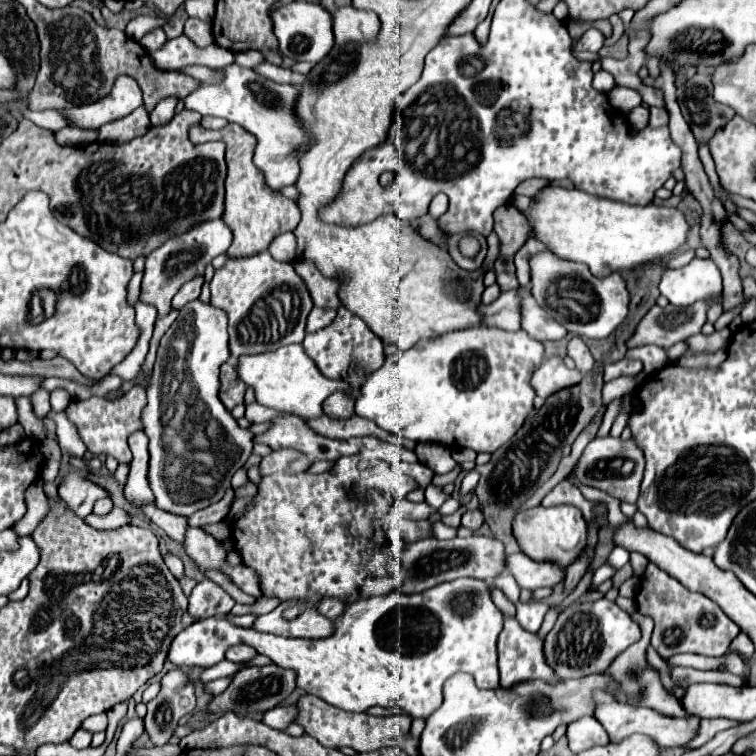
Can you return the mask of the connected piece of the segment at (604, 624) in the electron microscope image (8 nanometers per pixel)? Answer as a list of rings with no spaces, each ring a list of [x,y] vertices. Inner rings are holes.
[[[600,599],[592,603],[572,603],[558,615],[556,625],[546,635],[546,659],[564,679],[576,679],[600,673],[610,661],[640,637],[640,627],[614,601]]]

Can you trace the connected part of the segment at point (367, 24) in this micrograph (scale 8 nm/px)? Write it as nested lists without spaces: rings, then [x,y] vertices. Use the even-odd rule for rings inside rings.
[[[342,7],[334,13],[334,37],[336,45],[354,43],[370,43],[376,39],[380,31],[380,21],[376,13],[358,11],[354,7]]]

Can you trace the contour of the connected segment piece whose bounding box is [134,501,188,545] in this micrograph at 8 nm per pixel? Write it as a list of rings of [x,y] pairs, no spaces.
[[[154,501],[146,503],[146,505],[134,505],[138,511],[142,511],[152,523],[156,523],[170,539],[178,541],[180,545],[184,543],[186,539],[186,529],[188,529],[188,517],[180,517],[180,515],[174,515],[174,513],[168,513],[164,509],[158,509]]]

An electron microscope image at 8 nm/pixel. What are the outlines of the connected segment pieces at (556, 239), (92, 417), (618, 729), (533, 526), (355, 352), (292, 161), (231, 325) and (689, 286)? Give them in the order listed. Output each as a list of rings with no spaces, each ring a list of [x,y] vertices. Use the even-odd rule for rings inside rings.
[[[544,187],[528,211],[530,229],[536,231],[536,239],[548,245],[558,257],[578,261],[590,267],[596,277],[606,277],[614,271],[630,271],[642,263],[650,263],[660,257],[668,257],[680,251],[688,241],[690,223],[676,207],[650,205],[626,205],[622,201],[610,201],[580,189]]]
[[[132,387],[124,397],[116,401],[108,401],[102,397],[90,397],[88,401],[70,401],[64,413],[76,425],[82,443],[92,455],[114,457],[118,463],[130,463],[132,453],[128,447],[128,437],[134,431],[144,429],[144,423],[142,423],[144,407],[146,407],[146,391]]]
[[[594,691],[592,693],[592,701],[594,701],[594,717],[602,723],[602,727],[606,729],[608,737],[612,743],[620,743],[626,737],[634,735],[634,733],[642,733],[648,735],[652,741],[656,741],[656,745],[660,747],[680,747],[688,743],[688,737],[696,733],[700,719],[690,717],[690,721],[678,721],[674,717],[666,717],[654,709],[646,709],[646,707],[630,707],[626,703],[618,703],[614,701],[614,697],[610,697],[610,693],[606,691]]]
[[[558,505],[558,507],[532,507],[514,519],[514,537],[520,549],[534,561],[542,563],[556,563],[560,569],[572,565],[582,551],[588,547],[588,523],[574,509],[572,505]]]
[[[346,307],[338,309],[336,319],[328,327],[324,327],[316,333],[308,333],[302,347],[308,353],[308,357],[312,357],[316,361],[318,369],[328,379],[342,379],[354,367],[360,367],[364,377],[368,377],[370,373],[378,371],[384,363],[384,345],[382,345],[382,341],[368,329],[368,325],[358,315],[354,315]]]
[[[236,63],[224,67],[224,81],[218,85],[200,85],[190,97],[184,99],[184,109],[196,111],[200,115],[224,117],[230,123],[238,123],[250,133],[256,135],[258,145],[254,153],[254,163],[264,173],[266,183],[280,191],[288,185],[296,185],[300,177],[300,157],[304,151],[314,145],[314,133],[306,129],[296,115],[298,103],[298,87],[294,85],[280,85],[252,69],[240,67]],[[304,149],[304,151],[302,151]]]
[[[268,251],[252,257],[232,257],[224,267],[216,269],[212,281],[212,303],[228,313],[228,335],[232,357],[274,351],[284,345],[302,343],[306,317],[312,309],[306,285],[294,273],[290,263],[276,261]]]
[[[694,257],[682,269],[666,269],[659,283],[660,295],[672,305],[692,305],[700,299],[710,299],[722,289],[722,275],[710,258]]]

